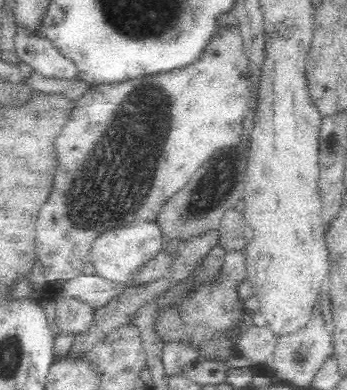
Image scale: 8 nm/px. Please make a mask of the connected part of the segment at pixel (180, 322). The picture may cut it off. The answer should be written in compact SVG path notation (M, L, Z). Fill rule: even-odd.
M230 249L228 250L222 269L222 276L219 278L218 286L212 290L202 290L200 294L194 294L189 301L182 302L180 306L180 313L172 310L166 313L161 321L155 323L157 330L160 331L161 336L165 340L204 340L208 336L212 336L218 330L226 330L230 326L234 326L242 317L244 310L242 304L235 302L235 284L246 280L246 252L244 249Z

